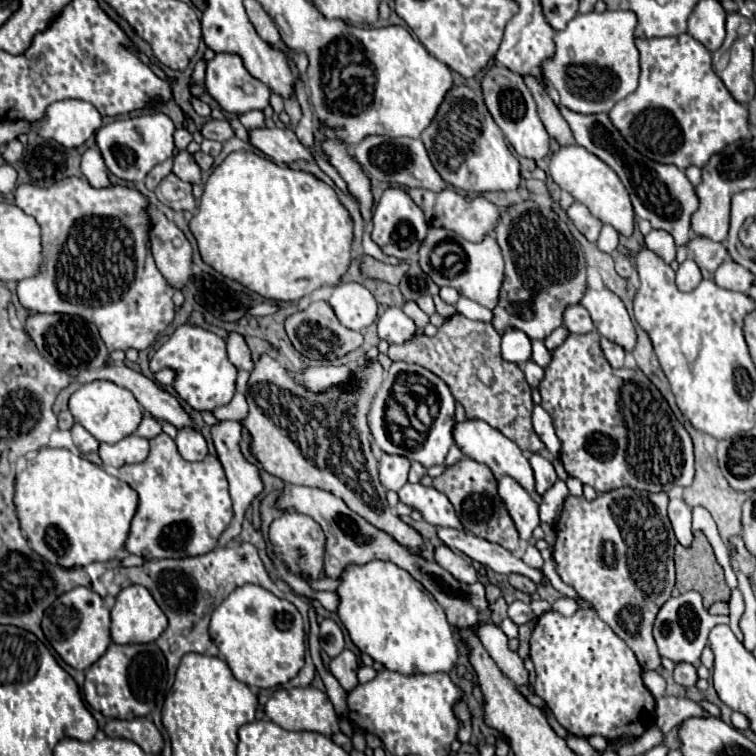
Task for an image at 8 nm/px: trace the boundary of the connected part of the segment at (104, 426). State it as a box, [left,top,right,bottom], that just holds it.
[69,380,143,444]

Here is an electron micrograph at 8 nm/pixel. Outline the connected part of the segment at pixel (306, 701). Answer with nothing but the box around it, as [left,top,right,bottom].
[263,686,339,736]

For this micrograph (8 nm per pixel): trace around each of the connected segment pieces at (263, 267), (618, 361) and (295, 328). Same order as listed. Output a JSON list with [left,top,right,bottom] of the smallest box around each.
[[189,152,351,302],[601,338,625,368],[285,300,363,360]]

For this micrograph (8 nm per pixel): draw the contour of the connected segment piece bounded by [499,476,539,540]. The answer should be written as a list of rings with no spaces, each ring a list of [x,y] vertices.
[[[509,476],[499,478],[499,496],[505,500],[521,540],[531,540],[533,530],[539,526],[539,504]]]

